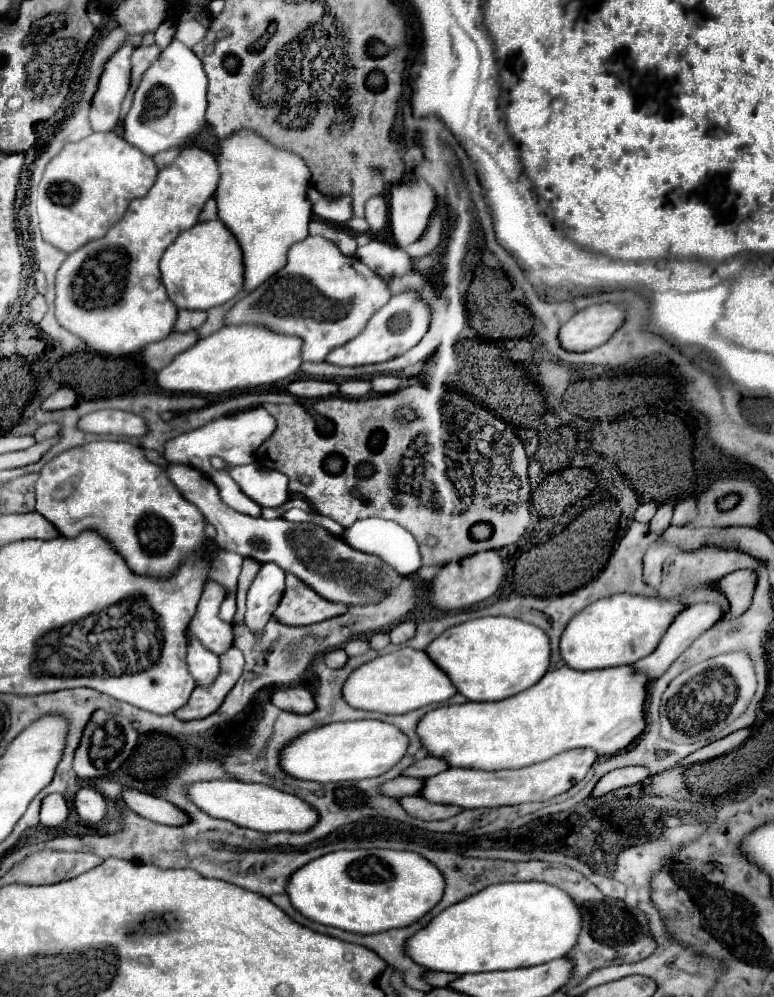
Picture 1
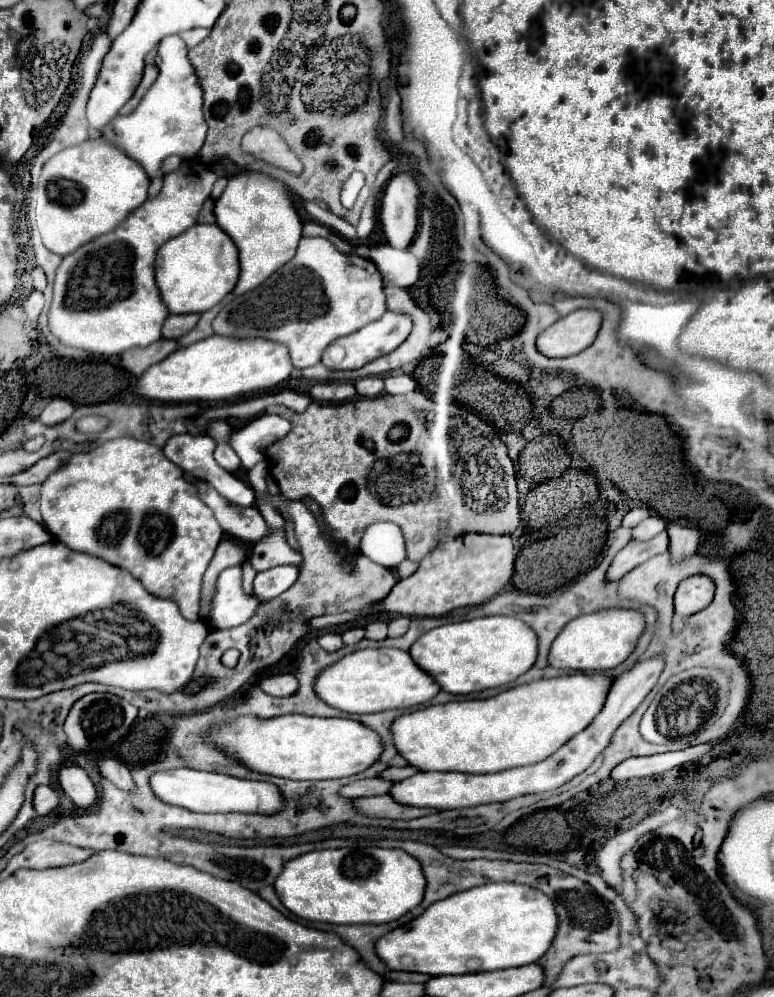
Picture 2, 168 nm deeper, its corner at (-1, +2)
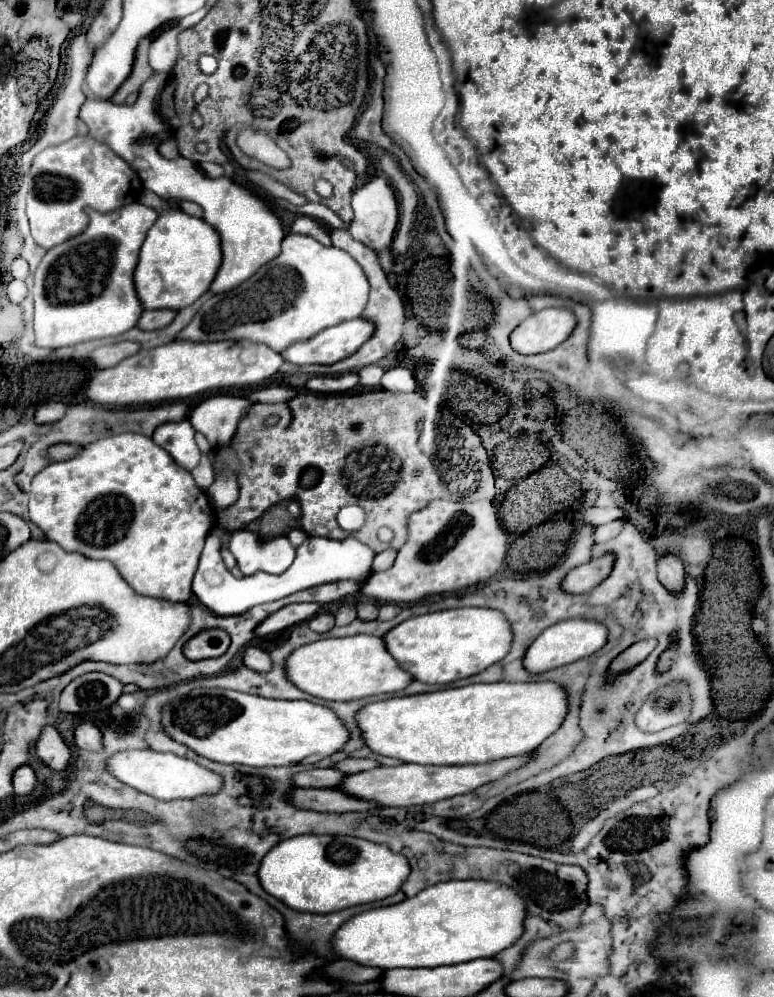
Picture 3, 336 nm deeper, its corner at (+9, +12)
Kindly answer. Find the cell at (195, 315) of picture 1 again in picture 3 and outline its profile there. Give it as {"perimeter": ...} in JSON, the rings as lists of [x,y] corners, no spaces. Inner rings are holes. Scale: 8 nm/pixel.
{"perimeter":[[[145,310],[137,326],[141,330],[159,330],[169,326],[175,316],[177,316],[175,310]]]}

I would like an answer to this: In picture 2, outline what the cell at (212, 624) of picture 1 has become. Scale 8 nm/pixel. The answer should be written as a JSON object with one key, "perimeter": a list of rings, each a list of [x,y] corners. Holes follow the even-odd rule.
{"perimeter":[[[223,538],[219,542],[219,546],[215,550],[215,556],[213,556],[205,576],[203,576],[203,598],[201,598],[201,612],[199,612],[199,616],[203,620],[209,618],[209,600],[215,592],[215,580],[217,580],[219,572],[229,568],[229,566],[239,566],[245,560],[247,560],[247,552],[245,552],[245,548],[241,546],[239,540]]]}

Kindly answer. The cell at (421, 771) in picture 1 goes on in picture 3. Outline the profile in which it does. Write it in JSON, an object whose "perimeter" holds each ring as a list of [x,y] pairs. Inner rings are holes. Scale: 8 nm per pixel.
{"perimeter":[[[347,758],[343,762],[339,762],[335,768],[339,768],[345,774],[357,774],[357,772],[365,772],[371,768],[377,768],[379,762],[377,760],[361,760],[361,758]]]}

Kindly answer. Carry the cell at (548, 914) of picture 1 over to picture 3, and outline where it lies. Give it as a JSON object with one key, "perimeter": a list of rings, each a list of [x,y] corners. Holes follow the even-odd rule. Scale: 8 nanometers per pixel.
{"perimeter":[[[449,880],[413,898],[353,916],[335,932],[333,948],[345,960],[379,968],[435,968],[493,958],[513,946],[527,916],[523,896],[497,880]]]}

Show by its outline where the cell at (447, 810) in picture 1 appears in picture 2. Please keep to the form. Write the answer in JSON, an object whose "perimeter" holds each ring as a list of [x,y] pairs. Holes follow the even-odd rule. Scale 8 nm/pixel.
{"perimeter":[[[389,794],[385,796],[371,796],[371,798],[355,798],[353,806],[359,814],[363,816],[375,816],[375,818],[399,818],[399,820],[409,820],[407,816],[427,816],[437,810],[427,810],[427,808],[413,808],[413,806],[403,806],[397,804]]]}

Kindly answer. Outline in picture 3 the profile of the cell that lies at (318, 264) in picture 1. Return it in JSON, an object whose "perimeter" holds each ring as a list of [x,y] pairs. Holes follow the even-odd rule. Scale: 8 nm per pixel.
{"perimeter":[[[287,234],[281,254],[257,270],[247,282],[235,290],[213,294],[189,322],[187,328],[179,332],[179,340],[253,340],[269,344],[275,352],[283,352],[297,342],[305,342],[323,328],[335,326],[339,322],[359,318],[369,300],[369,282],[361,266],[341,248],[323,246],[313,236],[307,234]]]}

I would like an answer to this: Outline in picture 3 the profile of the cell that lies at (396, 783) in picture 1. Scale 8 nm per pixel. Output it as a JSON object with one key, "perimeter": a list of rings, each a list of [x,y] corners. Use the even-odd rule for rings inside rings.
{"perimeter":[[[315,768],[315,770],[305,770],[293,776],[293,784],[297,788],[337,788],[345,778],[347,774],[343,774],[337,768],[331,768],[331,770]]]}

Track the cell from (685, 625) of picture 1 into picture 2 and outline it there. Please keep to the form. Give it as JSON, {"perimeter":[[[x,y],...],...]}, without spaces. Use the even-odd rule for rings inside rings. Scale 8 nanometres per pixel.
{"perimeter":[[[651,658],[645,662],[637,662],[631,670],[627,670],[615,684],[611,686],[607,700],[601,708],[601,712],[595,716],[595,720],[577,736],[573,736],[565,746],[561,746],[555,754],[551,754],[547,760],[523,768],[511,768],[495,774],[459,774],[459,772],[419,772],[411,778],[405,778],[401,782],[395,782],[391,786],[391,798],[397,802],[403,802],[405,806],[427,806],[433,810],[453,810],[453,808],[471,808],[479,804],[491,804],[491,802],[505,802],[523,794],[535,794],[535,792],[547,792],[553,788],[559,788],[579,772],[591,766],[591,762],[601,754],[613,732],[619,728],[619,724],[629,718],[639,702],[651,692],[655,686],[659,674],[663,670],[663,660]]]}

